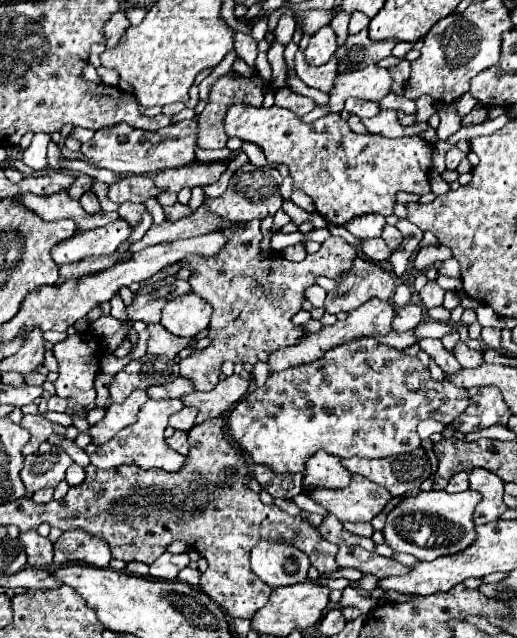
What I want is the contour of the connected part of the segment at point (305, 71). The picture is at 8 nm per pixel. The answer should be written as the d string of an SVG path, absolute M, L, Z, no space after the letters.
M297 50L297 54L295 54L295 72L309 88L317 88L317 90L329 92L331 90L331 82L337 76L337 54L333 54L327 64L319 66L319 68L313 68L313 66L307 66L303 62L303 52Z

